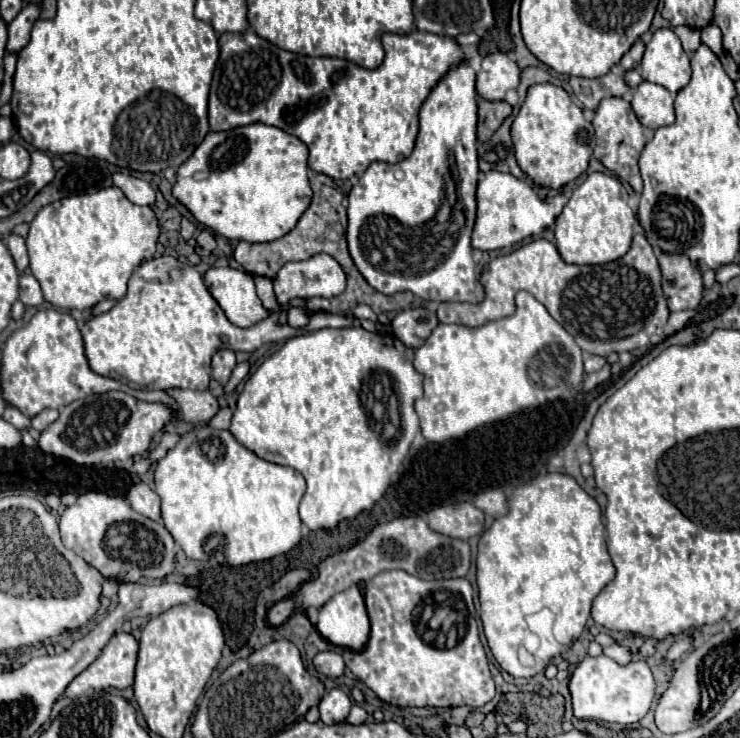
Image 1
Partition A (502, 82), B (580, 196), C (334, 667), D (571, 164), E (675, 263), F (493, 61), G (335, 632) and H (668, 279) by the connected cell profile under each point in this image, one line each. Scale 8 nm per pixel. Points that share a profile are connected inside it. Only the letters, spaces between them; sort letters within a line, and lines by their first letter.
A F
B
C
D
E H
G

